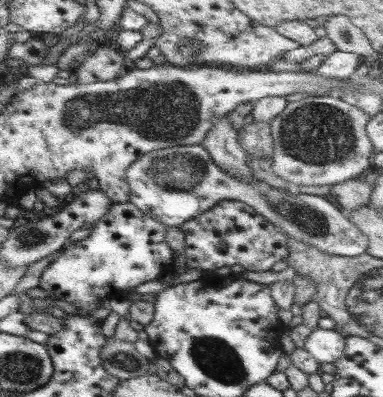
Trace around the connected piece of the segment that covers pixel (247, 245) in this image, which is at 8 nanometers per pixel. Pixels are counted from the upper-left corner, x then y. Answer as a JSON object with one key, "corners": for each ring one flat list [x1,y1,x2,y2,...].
{"corners":[[236,200,219,201,209,210,179,226,184,233,185,264,188,269,214,270,239,264,244,270,265,272,279,260,287,258,287,236,267,222,249,205]]}

